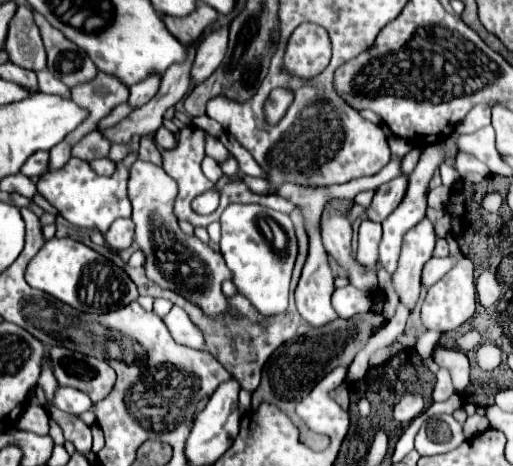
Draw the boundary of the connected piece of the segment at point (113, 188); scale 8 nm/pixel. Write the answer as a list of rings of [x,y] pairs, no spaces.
[[[130,151],[122,161],[116,161],[116,171],[112,177],[100,177],[92,171],[88,163],[82,163],[78,159],[70,159],[62,169],[50,175],[48,179],[48,189],[46,191],[46,175],[38,179],[38,193],[52,205],[56,207],[58,215],[62,215],[66,221],[70,221],[76,227],[84,229],[98,229],[102,233],[108,231],[108,227],[120,219],[120,217],[130,217],[132,207],[130,199],[126,193],[126,183],[130,175],[130,167],[138,159],[138,151]]]

